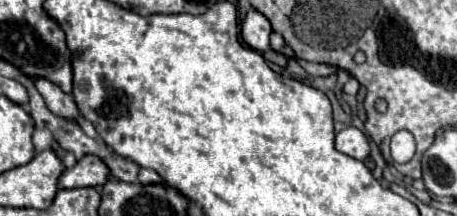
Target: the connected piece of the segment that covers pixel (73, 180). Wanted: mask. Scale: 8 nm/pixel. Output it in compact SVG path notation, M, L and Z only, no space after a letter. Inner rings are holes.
M87 154L71 170L65 170L59 178L61 188L83 188L83 186L103 186L109 180L109 168L101 158Z

